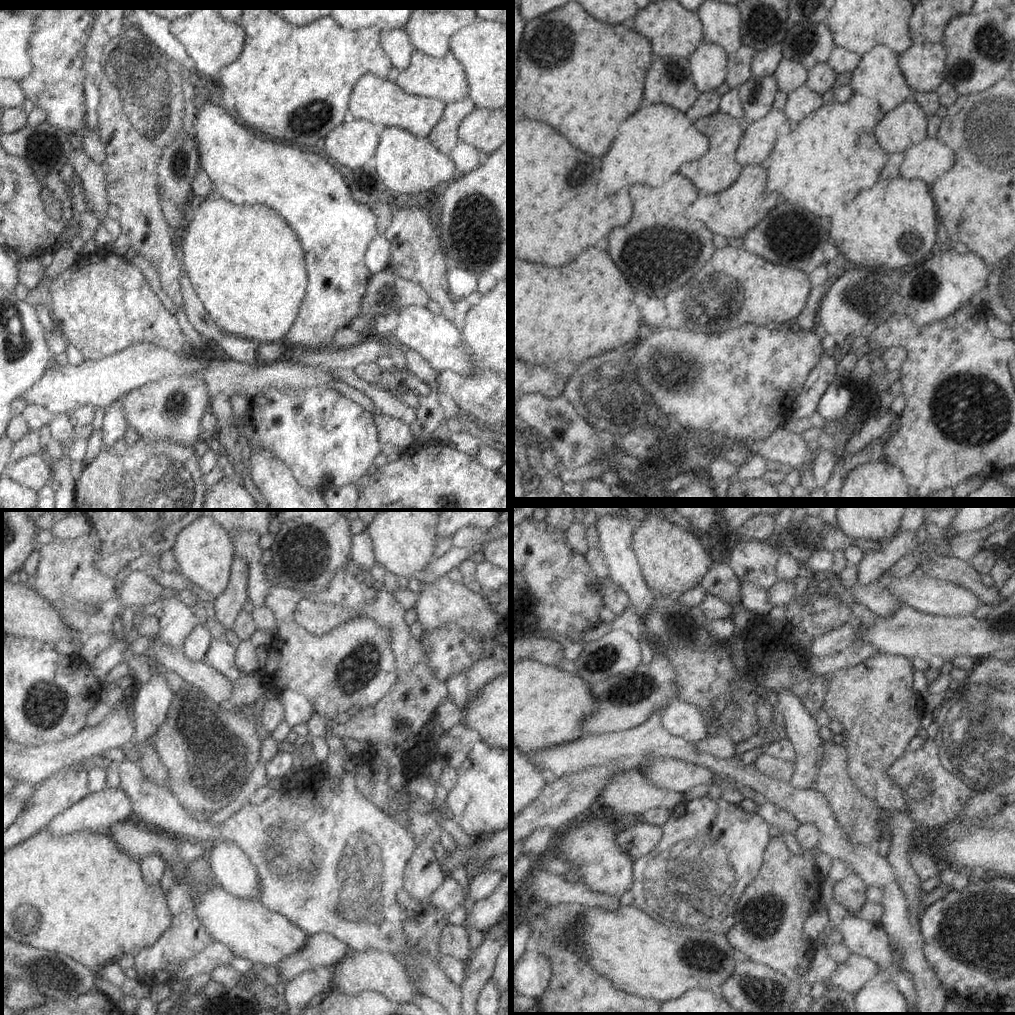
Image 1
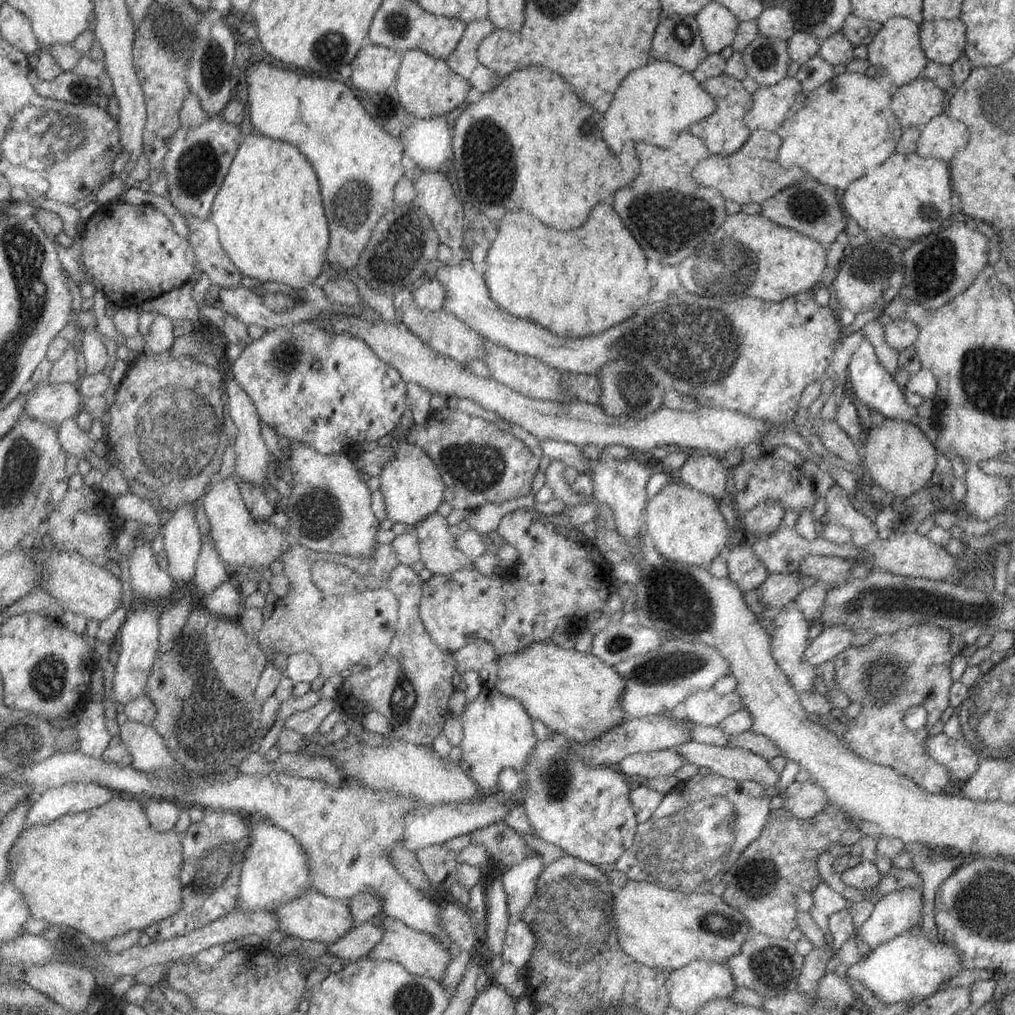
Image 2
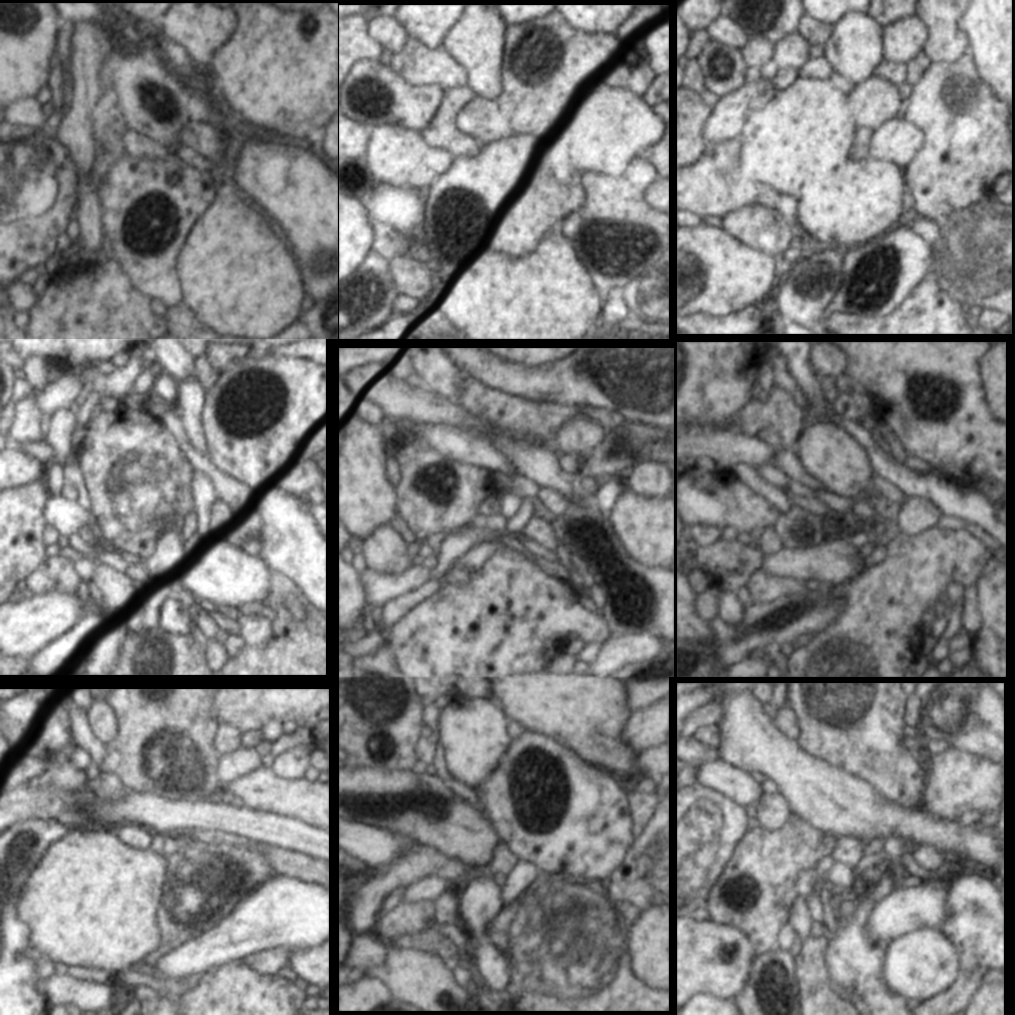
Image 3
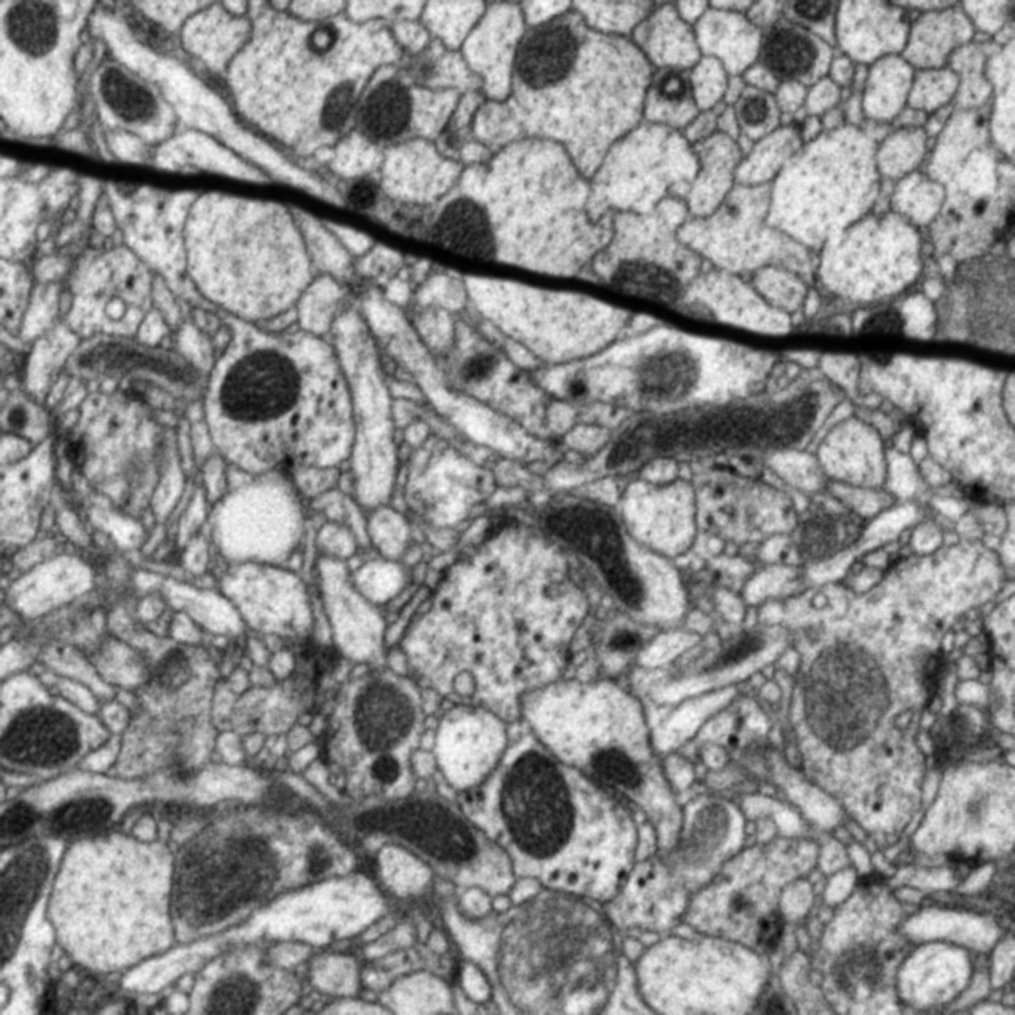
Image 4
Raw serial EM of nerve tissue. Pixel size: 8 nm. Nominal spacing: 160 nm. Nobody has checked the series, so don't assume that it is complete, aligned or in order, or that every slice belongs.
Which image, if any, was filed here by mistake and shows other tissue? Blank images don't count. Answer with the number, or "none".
none

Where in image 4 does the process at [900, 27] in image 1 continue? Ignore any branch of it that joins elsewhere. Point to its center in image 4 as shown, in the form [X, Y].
[867, 27]

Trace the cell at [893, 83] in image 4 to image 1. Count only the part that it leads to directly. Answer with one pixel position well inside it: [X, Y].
[878, 76]

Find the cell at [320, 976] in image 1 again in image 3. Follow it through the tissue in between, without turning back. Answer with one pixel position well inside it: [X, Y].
[366, 952]

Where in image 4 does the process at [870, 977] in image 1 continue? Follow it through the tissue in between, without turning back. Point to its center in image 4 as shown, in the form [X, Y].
[975, 933]

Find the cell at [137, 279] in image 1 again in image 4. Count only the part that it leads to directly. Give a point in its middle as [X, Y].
[95, 276]

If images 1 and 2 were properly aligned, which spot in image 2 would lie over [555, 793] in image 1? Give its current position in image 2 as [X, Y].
[558, 762]

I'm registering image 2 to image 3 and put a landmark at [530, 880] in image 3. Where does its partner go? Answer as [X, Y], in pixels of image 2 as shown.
[538, 863]

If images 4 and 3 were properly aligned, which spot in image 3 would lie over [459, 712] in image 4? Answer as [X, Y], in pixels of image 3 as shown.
[450, 697]

